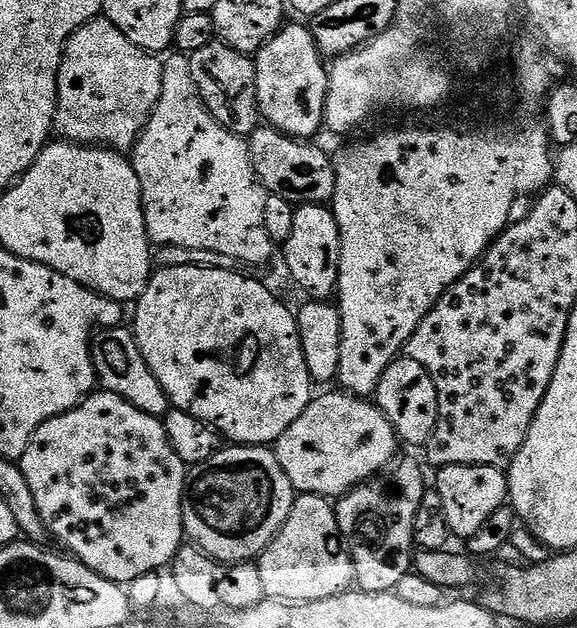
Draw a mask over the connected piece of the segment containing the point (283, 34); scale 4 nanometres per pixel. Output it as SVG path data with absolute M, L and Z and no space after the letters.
M289 22L254 56L260 118L292 139L312 141L324 127L329 68L312 36L311 26Z

